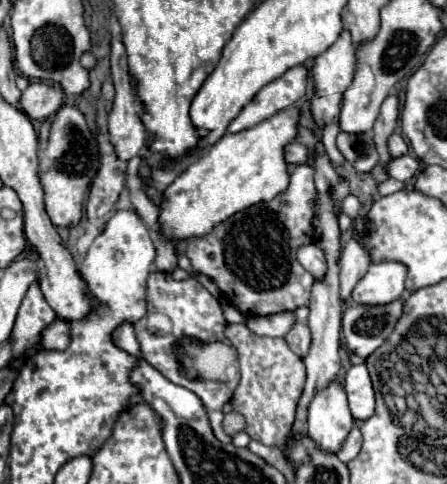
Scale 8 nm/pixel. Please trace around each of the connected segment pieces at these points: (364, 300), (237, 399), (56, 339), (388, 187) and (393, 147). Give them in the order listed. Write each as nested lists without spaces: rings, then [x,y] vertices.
[[[386,261],[370,265],[368,273],[354,287],[352,301],[362,305],[388,305],[388,301],[400,299],[404,279],[406,267],[402,263]]]
[[[226,325],[224,333],[236,347],[240,361],[240,383],[230,401],[232,409],[244,415],[246,433],[252,439],[260,439],[264,445],[284,447],[286,437],[292,433],[296,403],[306,381],[302,359],[288,349],[284,339],[258,337],[246,325]]]
[[[56,317],[44,331],[42,331],[42,339],[38,349],[40,351],[62,351],[66,349],[70,343],[70,325]]]
[[[386,179],[382,183],[378,183],[378,193],[380,195],[392,195],[396,191],[400,191],[404,187],[402,181],[396,181],[396,179]]]
[[[394,133],[394,135],[388,139],[388,149],[390,149],[390,155],[392,155],[392,157],[400,157],[400,155],[408,153],[408,145],[406,145],[406,141],[402,139],[402,135],[398,135],[398,133]]]

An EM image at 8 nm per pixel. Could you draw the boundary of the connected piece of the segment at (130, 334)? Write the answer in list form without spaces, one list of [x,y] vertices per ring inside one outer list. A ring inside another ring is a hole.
[[[122,325],[122,327],[118,327],[118,331],[114,333],[114,343],[118,345],[118,347],[122,347],[124,351],[128,351],[128,353],[132,353],[132,355],[136,355],[138,359],[140,359],[140,347],[138,347],[138,341],[136,341],[136,337],[134,337],[134,329],[132,329],[132,325]]]

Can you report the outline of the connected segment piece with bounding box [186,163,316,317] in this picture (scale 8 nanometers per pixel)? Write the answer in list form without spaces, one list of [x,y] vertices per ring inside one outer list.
[[[300,163],[290,171],[290,185],[284,193],[276,195],[272,201],[264,203],[264,207],[250,207],[244,209],[218,227],[202,239],[188,239],[186,257],[192,261],[192,267],[198,273],[208,275],[220,291],[230,299],[230,303],[246,317],[250,315],[274,315],[280,311],[294,311],[296,307],[310,303],[310,289],[314,283],[314,277],[296,261],[296,249],[306,243],[314,243],[314,231],[312,231],[312,199],[316,195],[314,189],[314,169],[308,163]]]

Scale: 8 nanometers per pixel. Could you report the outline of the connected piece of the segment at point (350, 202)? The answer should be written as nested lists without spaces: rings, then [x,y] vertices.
[[[348,193],[348,195],[342,199],[342,211],[344,211],[348,217],[356,219],[356,217],[360,215],[360,201],[358,201],[358,197],[352,195],[352,193]]]

